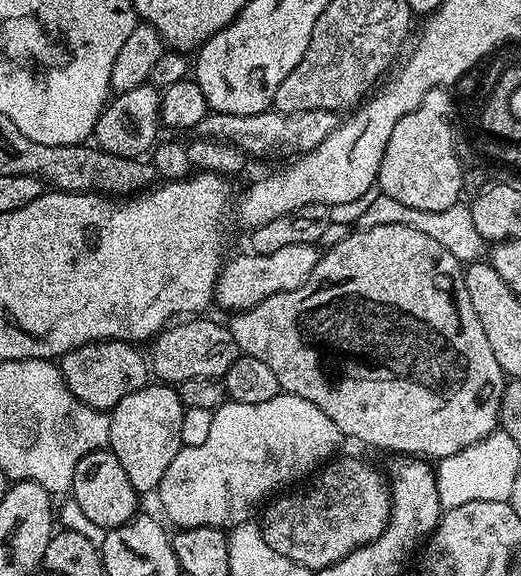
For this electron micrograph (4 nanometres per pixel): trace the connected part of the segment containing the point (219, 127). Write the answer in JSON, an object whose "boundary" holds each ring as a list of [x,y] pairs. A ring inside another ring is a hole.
{"boundary":[[[277,109],[252,113],[251,115],[233,115],[232,113],[220,113],[211,111],[200,121],[196,128],[199,136],[208,139],[218,139],[222,143],[231,143],[246,152],[247,156],[274,155],[277,151],[286,153],[301,153],[311,151],[332,133],[340,122],[340,115],[337,111],[316,109],[304,113],[292,113],[286,115]]]}

